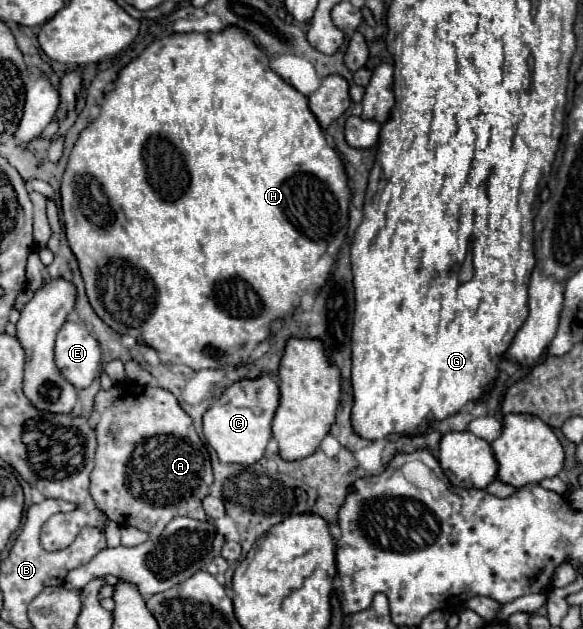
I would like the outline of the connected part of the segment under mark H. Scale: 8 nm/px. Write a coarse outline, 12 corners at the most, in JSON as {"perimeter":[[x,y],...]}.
{"perimeter":[[239,26],[151,42],[61,210],[95,314],[239,366],[339,154]]}

